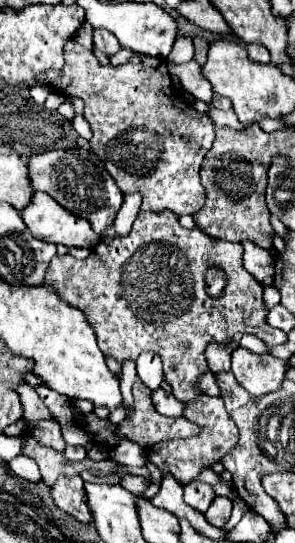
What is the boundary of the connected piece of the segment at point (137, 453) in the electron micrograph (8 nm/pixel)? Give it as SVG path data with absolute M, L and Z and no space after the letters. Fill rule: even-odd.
M121 439L112 452L112 459L130 467L143 467L146 464L147 454L143 448L127 439Z

